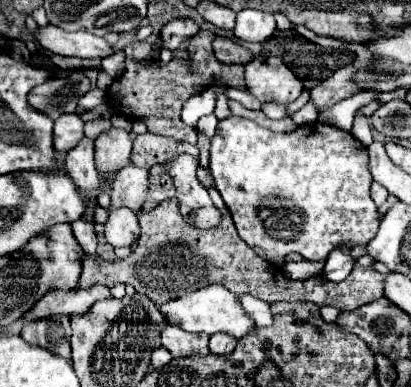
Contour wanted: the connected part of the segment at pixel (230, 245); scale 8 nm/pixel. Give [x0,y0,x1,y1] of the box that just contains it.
[79,186,383,312]

